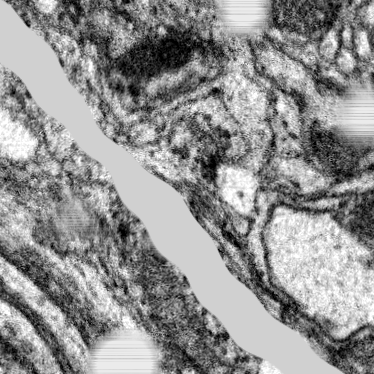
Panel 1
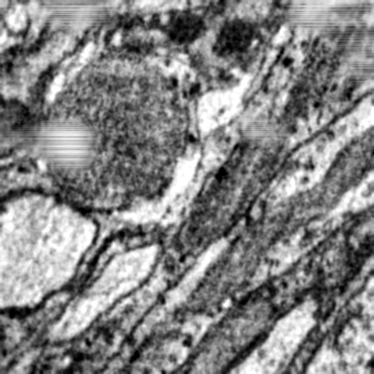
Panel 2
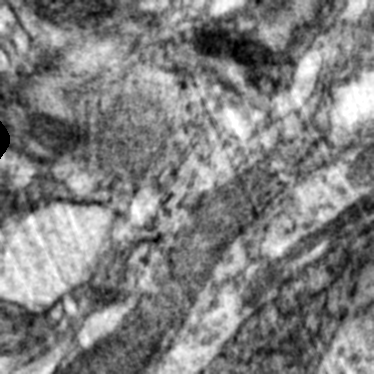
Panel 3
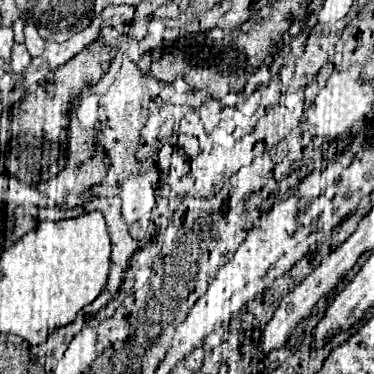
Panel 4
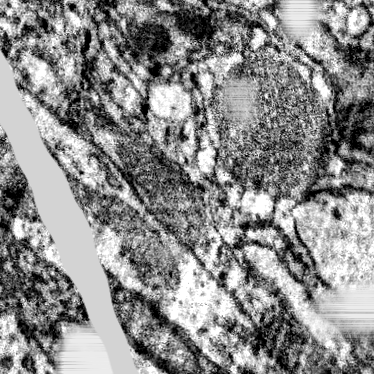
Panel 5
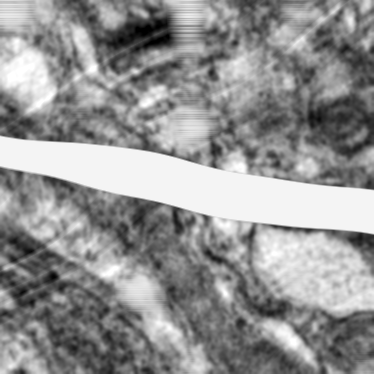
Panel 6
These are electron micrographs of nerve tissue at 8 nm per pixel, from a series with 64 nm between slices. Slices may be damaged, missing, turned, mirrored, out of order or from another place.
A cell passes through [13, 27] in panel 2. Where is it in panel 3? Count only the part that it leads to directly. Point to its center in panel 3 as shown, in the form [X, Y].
[20, 40]

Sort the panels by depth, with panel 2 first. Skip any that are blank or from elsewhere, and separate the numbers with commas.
2, 5, 3, 6, 4, 1

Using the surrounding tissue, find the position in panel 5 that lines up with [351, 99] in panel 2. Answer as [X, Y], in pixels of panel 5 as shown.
[37, 92]

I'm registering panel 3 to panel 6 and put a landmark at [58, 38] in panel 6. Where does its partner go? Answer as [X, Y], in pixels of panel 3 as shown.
[335, 67]

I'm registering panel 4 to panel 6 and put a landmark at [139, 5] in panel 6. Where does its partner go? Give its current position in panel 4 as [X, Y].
[221, 25]

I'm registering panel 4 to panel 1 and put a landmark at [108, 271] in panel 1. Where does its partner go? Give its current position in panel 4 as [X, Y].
[236, 249]

